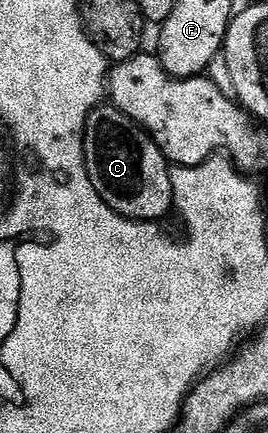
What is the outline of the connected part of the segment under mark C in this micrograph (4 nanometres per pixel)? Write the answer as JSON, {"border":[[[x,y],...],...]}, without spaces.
{"border":[[[103,105],[87,114],[87,125],[83,129],[83,152],[85,153],[85,169],[89,173],[89,181],[93,189],[101,197],[101,201],[111,211],[116,211],[128,221],[155,223],[163,221],[167,214],[172,214],[175,202],[175,185],[173,171],[159,148],[141,127],[128,121],[114,106]]]}

